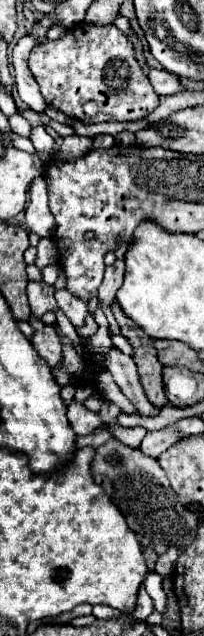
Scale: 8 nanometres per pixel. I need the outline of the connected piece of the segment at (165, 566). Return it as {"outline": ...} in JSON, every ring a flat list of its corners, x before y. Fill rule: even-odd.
{"outline":[[172,545,168,547,167,551,158,558,155,571,162,577,166,577,174,572,177,559,178,559,178,549]]}

